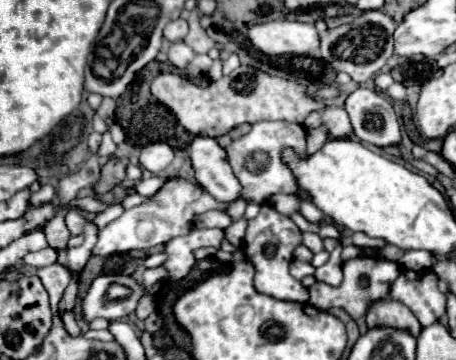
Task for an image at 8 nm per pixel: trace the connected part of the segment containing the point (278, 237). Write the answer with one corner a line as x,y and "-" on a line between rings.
263,204
257,218
249,220
249,228
243,242
243,254
255,266
255,288
261,294
273,296
277,300
289,300
289,302
309,300
309,290
289,274
293,250
301,244
301,238
303,238
301,230
295,226
295,222
279,214
271,204

